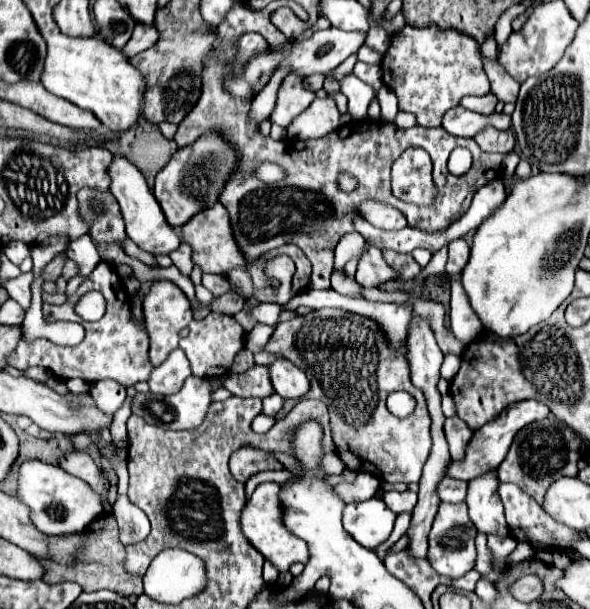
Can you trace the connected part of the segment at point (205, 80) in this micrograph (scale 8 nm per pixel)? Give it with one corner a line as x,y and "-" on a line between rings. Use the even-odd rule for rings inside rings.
216,33
216,41
212,45
212,51
204,59
202,67
202,93
194,109
184,117
184,121
178,125
178,131
174,135
174,141
178,147
192,145
200,135
204,135
210,129
218,129
220,135
232,145
236,153
236,167
232,169
218,201
228,209
232,233
236,239
238,249
242,251
246,265
232,269
226,273
226,279
230,283
230,289
238,293
244,299
258,299
258,301
272,301
272,303
288,303
294,297
290,279
294,275
294,263
286,255
278,255
266,265
266,273
280,281
278,287
256,289
248,267
266,251
282,247
286,243
298,245
306,257
312,263
312,277
308,289
326,289
330,287
330,267
334,261
334,247
342,239
342,235
354,231
354,217
358,217
358,205
364,199
384,201
398,211
402,211
408,219
410,227
422,229
422,231
438,231
446,229
450,223
454,223
460,215
466,213
468,203
472,195
486,185
490,179
498,177
498,167
504,159
504,155
492,155
478,149
474,139
454,137
446,133
442,127
430,127
420,129
420,125
412,129
398,129
392,123
384,121
350,121
336,129
334,133
310,139
310,141
274,141
272,137
262,137
258,131
258,125
248,121
248,109
250,99
238,99
232,97
222,87
222,75
230,73
230,67
224,65
224,61
218,59
220,51
220,37
-
409,147
422,147
430,153
434,163
434,185
438,189
436,199
430,205
410,205
406,201
398,201
392,195
391,167
-
454,147
466,147
472,151
472,167
466,175
452,175
446,167
448,155
-
262,161
276,161
282,167
286,167
288,175
284,181
266,185
252,177
252,169
-
350,173
358,179
358,187
354,191
342,191
338,187
336,175

